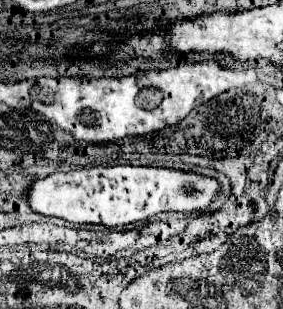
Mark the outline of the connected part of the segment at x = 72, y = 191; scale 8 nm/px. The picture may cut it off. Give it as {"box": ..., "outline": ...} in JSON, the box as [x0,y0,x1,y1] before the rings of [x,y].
{"box":[28,165,222,227],"outline":[[[114,165],[80,169],[70,173],[54,173],[44,179],[38,179],[32,183],[28,203],[36,213],[60,217],[70,223],[126,227],[160,213],[190,215],[206,211],[218,199],[220,189],[222,183],[218,179],[194,171]]]}

